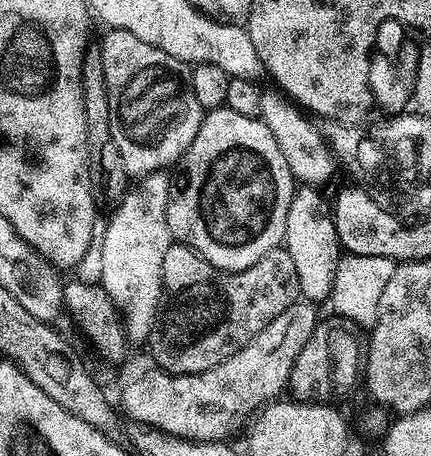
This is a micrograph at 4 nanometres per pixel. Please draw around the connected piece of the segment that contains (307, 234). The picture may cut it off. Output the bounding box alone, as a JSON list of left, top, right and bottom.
[283,185,342,301]

